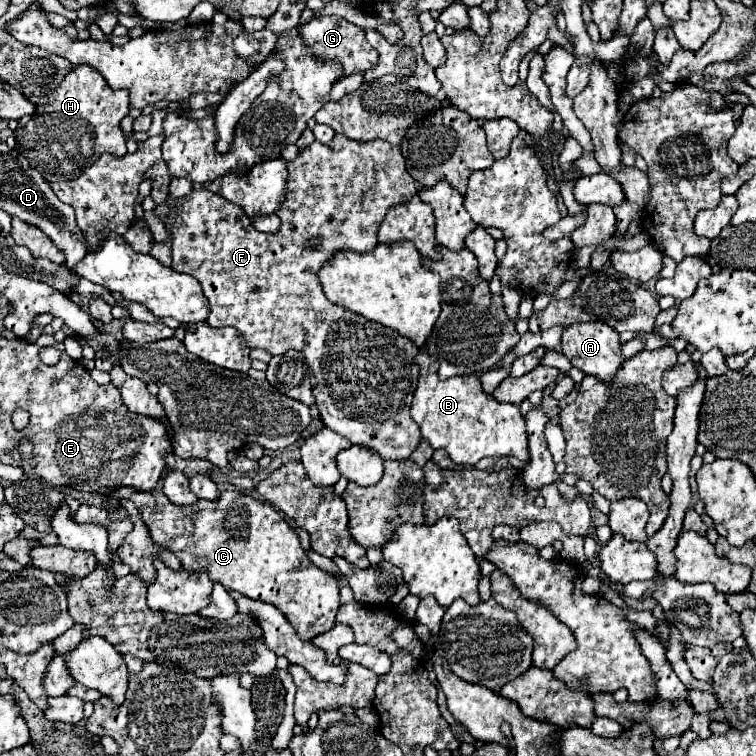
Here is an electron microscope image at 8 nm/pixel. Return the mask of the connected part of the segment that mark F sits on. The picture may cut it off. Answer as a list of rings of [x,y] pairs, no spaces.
[[[336,134],[328,144],[312,142],[310,146],[302,148],[300,154],[292,162],[288,162],[288,170],[290,170],[290,182],[288,182],[288,188],[286,188],[286,204],[280,210],[276,211],[276,215],[280,216],[280,222],[282,222],[280,230],[276,234],[258,232],[252,226],[252,220],[244,214],[244,210],[238,204],[228,202],[226,198],[214,194],[214,192],[208,192],[208,190],[200,188],[200,190],[192,190],[192,194],[188,194],[186,198],[178,198],[174,202],[178,206],[178,212],[174,212],[174,222],[170,224],[170,232],[172,232],[172,256],[174,256],[172,268],[178,270],[178,272],[188,272],[188,274],[192,274],[200,282],[200,286],[204,290],[204,296],[210,302],[210,314],[208,314],[208,320],[206,320],[210,326],[234,326],[244,336],[244,340],[246,340],[246,344],[250,348],[264,348],[270,354],[280,354],[280,352],[286,352],[290,348],[300,350],[304,354],[304,358],[306,358],[306,362],[310,366],[310,378],[312,378],[316,406],[320,410],[320,418],[322,418],[322,422],[324,422],[326,428],[330,428],[336,434],[348,438],[354,446],[372,450],[382,460],[406,460],[406,458],[410,458],[410,454],[416,450],[416,446],[420,442],[418,424],[410,418],[410,402],[412,402],[412,394],[414,394],[416,382],[418,382],[418,364],[414,362],[414,358],[418,354],[418,348],[408,338],[402,338],[394,330],[390,330],[386,326],[378,326],[378,324],[374,324],[374,322],[370,322],[370,320],[366,320],[366,318],[362,318],[362,316],[358,316],[354,312],[348,312],[346,308],[340,308],[340,306],[328,302],[326,298],[322,298],[324,294],[320,292],[318,270],[336,252],[346,252],[346,250],[352,250],[352,252],[358,252],[358,254],[372,252],[376,248],[376,244],[378,244],[378,234],[376,232],[378,232],[378,226],[380,226],[382,218],[386,216],[386,212],[392,206],[404,204],[404,202],[408,202],[410,198],[414,198],[418,194],[416,180],[408,174],[404,158],[402,158],[398,146],[392,146],[386,140],[354,142],[354,140],[350,140],[346,136],[340,136],[340,134]]]

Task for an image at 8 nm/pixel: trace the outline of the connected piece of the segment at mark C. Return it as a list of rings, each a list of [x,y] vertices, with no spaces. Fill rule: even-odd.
[[[118,488],[110,496],[106,510],[116,510],[120,498],[128,498],[136,504],[136,508],[142,514],[142,520],[146,522],[146,526],[150,530],[152,540],[156,544],[168,546],[168,550],[178,556],[178,560],[182,562],[184,568],[206,570],[210,580],[220,582],[226,590],[240,592],[242,596],[248,596],[250,600],[274,604],[288,618],[288,622],[294,626],[296,634],[302,640],[312,640],[314,636],[318,636],[334,626],[336,612],[340,608],[336,578],[332,574],[316,568],[310,562],[310,558],[306,556],[306,550],[300,546],[300,538],[298,538],[296,530],[270,504],[264,504],[238,490],[226,490],[220,494],[218,500],[198,500],[194,506],[174,506],[158,490],[140,492],[134,488]]]

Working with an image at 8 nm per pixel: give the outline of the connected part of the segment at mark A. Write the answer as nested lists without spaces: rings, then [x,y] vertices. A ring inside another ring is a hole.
[[[580,322],[580,324],[568,326],[562,334],[562,354],[572,362],[572,366],[604,382],[610,382],[610,378],[614,376],[614,370],[618,370],[618,366],[622,366],[624,362],[620,356],[618,332],[606,326],[604,322]]]

